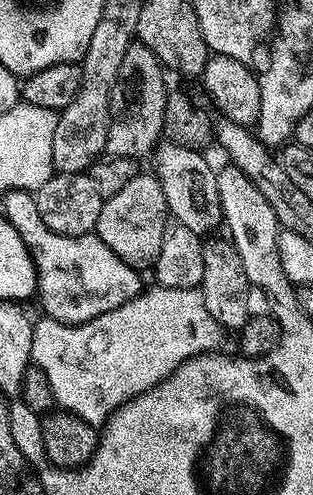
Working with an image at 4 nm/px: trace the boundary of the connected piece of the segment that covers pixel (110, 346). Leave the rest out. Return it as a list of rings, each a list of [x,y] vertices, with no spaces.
[[[146,288],[135,299],[107,311],[86,325],[64,325],[48,319],[38,320],[33,326],[31,361],[47,375],[54,402],[68,413],[79,415],[87,423],[101,427],[124,401],[146,393],[159,382],[167,380],[189,357],[220,350],[223,330],[221,324],[207,311],[200,288],[162,289]]]

